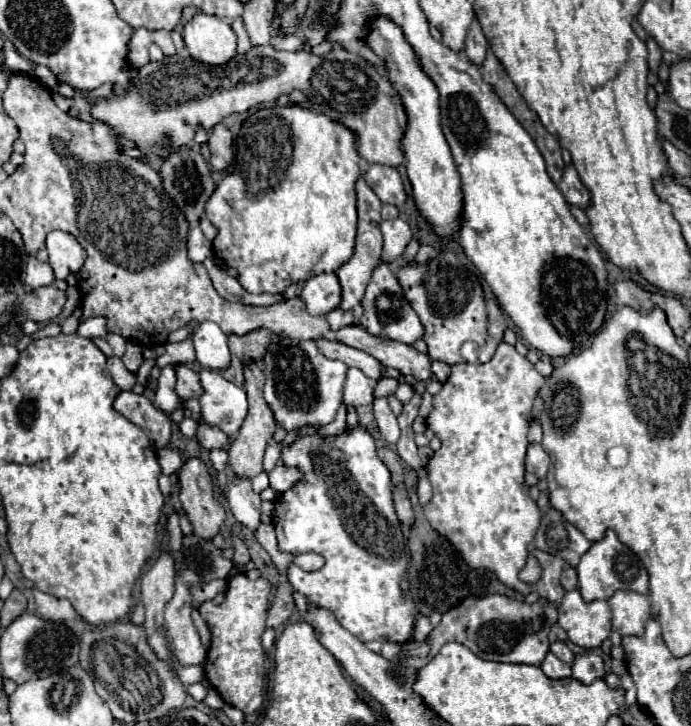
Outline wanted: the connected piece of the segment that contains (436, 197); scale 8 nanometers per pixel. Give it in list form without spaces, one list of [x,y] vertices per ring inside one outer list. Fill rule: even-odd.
[[[376,17],[372,21],[372,31],[368,35],[368,45],[376,55],[386,61],[388,79],[396,87],[402,97],[408,127],[404,131],[402,149],[406,155],[406,173],[414,189],[414,199],[420,213],[432,223],[434,231],[442,237],[452,237],[458,229],[458,213],[462,211],[462,189],[460,175],[456,173],[456,165],[452,161],[450,147],[444,139],[440,127],[440,107],[438,107],[438,91],[436,85],[422,73],[422,67],[416,59],[414,49],[406,43],[398,25],[394,25],[386,17]]]

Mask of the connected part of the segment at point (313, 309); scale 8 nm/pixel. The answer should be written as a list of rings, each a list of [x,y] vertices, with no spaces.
[[[322,273],[322,275],[316,275],[316,277],[308,279],[306,283],[302,283],[300,299],[306,303],[306,309],[310,315],[326,315],[332,309],[336,309],[342,301],[342,287],[340,287],[336,273]]]

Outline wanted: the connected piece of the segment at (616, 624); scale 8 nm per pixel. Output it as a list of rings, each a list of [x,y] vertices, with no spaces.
[[[616,591],[608,599],[612,607],[612,629],[618,631],[620,635],[642,635],[644,633],[644,623],[650,617],[650,599],[646,595],[640,595],[636,591]]]

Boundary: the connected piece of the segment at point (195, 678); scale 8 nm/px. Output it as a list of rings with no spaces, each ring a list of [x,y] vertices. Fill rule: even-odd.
[[[178,663],[174,665],[176,667],[176,671],[178,671],[178,677],[180,677],[180,681],[188,687],[188,685],[192,685],[192,683],[198,683],[200,681],[200,677],[202,677],[202,667],[180,667]]]

